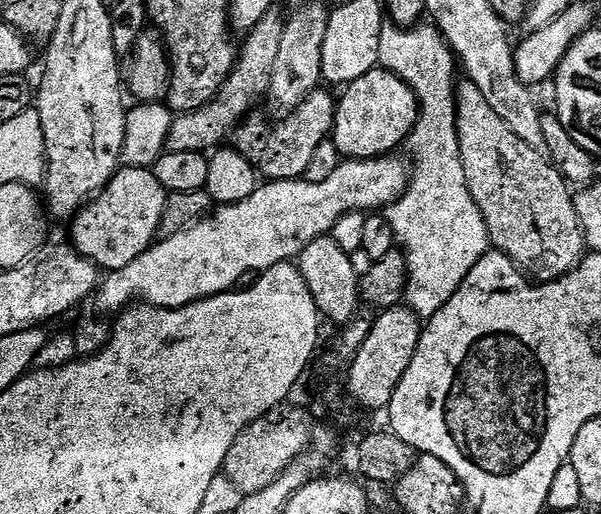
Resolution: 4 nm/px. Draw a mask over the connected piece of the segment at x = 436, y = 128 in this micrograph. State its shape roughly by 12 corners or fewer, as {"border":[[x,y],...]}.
{"border":[[434,25],[381,29],[419,99],[413,174],[386,208],[406,306],[438,313],[491,247],[469,193],[457,56]]}

